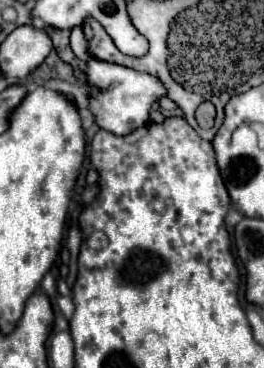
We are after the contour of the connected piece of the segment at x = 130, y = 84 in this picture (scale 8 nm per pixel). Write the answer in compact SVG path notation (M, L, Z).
M92 59L88 63L86 75L88 75L88 83L100 89L98 97L90 97L90 111L94 113L96 123L114 135L128 135L130 131L146 125L150 107L158 103L162 97L166 97L166 87L162 85L162 81L158 81L158 77L116 63Z

